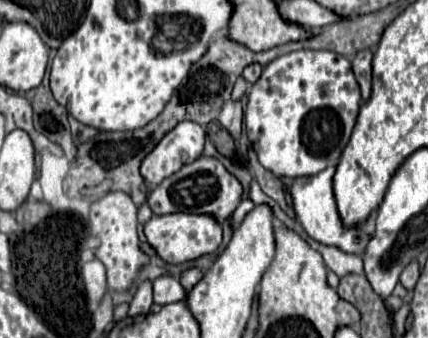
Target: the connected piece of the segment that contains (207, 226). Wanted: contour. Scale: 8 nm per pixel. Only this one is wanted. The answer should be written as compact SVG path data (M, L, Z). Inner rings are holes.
M171 213L171 215L153 215L145 223L147 243L157 251L157 255L167 263L183 263L201 257L203 253L215 253L221 245L221 225L211 219L211 215L187 215L187 213Z

